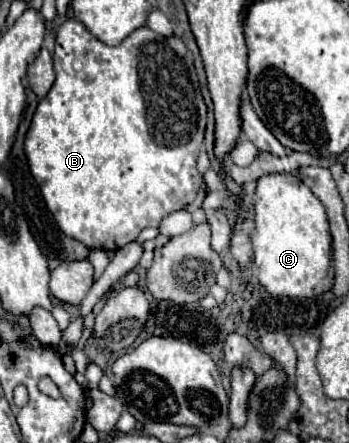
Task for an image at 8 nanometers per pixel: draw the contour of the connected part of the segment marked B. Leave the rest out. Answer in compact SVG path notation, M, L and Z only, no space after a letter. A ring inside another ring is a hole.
M68 19L58 29L56 49L54 49L54 71L56 71L56 81L54 81L52 89L48 91L48 95L36 107L32 125L26 133L24 151L28 149L30 173L36 179L36 183L40 185L44 203L64 235L68 235L92 249L116 251L116 249L128 245L130 241L134 241L144 227L158 227L166 215L170 215L178 209L184 209L184 205L188 205L196 199L196 193L200 189L200 187L196 187L196 179L200 179L198 169L196 169L196 159L198 159L198 153L200 153L200 147L204 141L206 105L204 105L200 87L194 83L196 71L194 71L192 57L180 37L162 37L148 27L140 27L134 33L130 33L120 45L108 47L102 41L98 41L80 21Z

